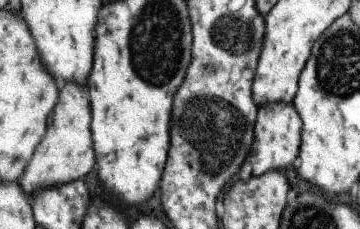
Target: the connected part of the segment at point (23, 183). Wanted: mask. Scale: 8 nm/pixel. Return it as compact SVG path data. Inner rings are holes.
M65 82L65 84L58 86L57 102L55 102L55 106L51 110L51 124L46 127L43 137L35 147L29 162L25 165L21 176L18 178L20 187L24 190L27 198L31 199L32 194L37 189L54 187L55 185L65 184L83 178L93 168L93 164L96 163L92 138L90 138L89 100L85 98L83 92L85 92L85 86L81 88L81 86L73 84L73 82Z

